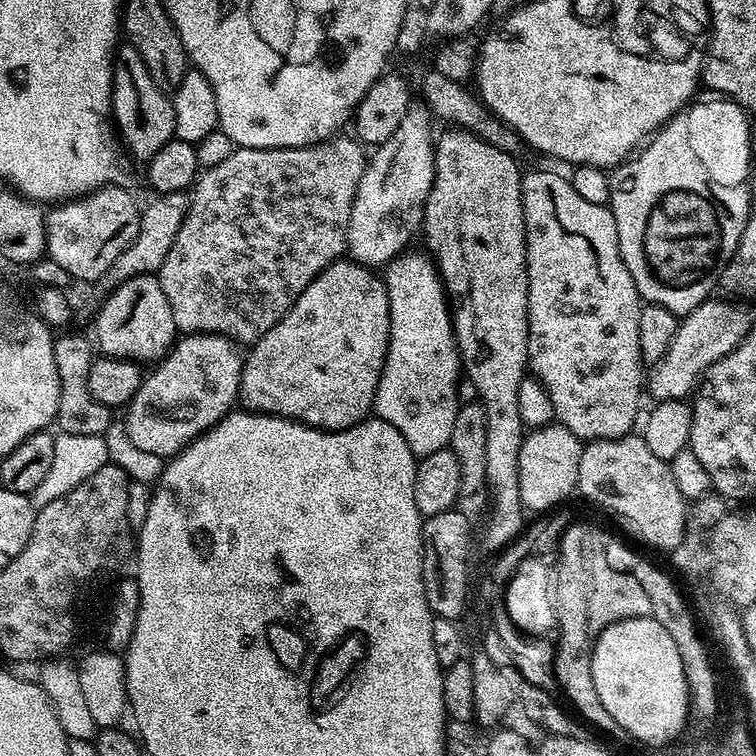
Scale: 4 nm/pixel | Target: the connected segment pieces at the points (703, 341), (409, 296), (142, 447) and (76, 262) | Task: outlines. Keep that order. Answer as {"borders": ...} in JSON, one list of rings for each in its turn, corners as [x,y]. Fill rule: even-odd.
{"borders":[[[[728,298],[716,299],[704,300],[677,323],[670,350],[666,350],[666,354],[646,376],[646,392],[653,396],[653,401],[687,401],[695,393],[705,370],[714,362],[726,358],[726,354],[730,354],[730,350],[734,350],[754,326],[747,303],[733,302]]],[[[408,255],[397,256],[382,272],[384,289],[388,295],[386,310],[390,314],[390,342],[372,407],[379,419],[390,422],[390,426],[394,426],[394,430],[398,430],[402,438],[406,438],[406,446],[410,446],[412,453],[417,458],[423,458],[435,452],[443,452],[450,445],[450,434],[454,430],[458,407],[456,387],[460,380],[460,392],[464,398],[473,397],[476,392],[472,384],[462,383],[460,352],[456,349],[456,335],[452,332],[450,300],[446,295],[444,281],[427,255]]],[[[209,332],[184,334],[173,344],[172,349],[163,360],[155,365],[151,373],[145,375],[142,386],[138,386],[138,394],[126,405],[128,417],[124,420],[124,428],[128,431],[128,440],[140,452],[148,456],[164,456],[171,458],[191,440],[196,440],[202,433],[211,430],[219,420],[233,411],[240,394],[240,379],[244,369],[244,356],[241,349],[225,336],[215,336]]],[[[109,186],[57,203],[46,216],[47,259],[58,262],[76,282],[94,282],[106,274],[114,258],[118,258],[138,234],[142,208],[130,193],[128,188]]]]}

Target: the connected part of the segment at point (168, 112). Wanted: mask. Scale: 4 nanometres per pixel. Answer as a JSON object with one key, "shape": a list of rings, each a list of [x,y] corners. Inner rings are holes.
{"shape":[[[127,42],[121,43],[112,57],[112,119],[128,155],[140,162],[154,158],[176,134],[171,95],[154,84],[142,54]]]}

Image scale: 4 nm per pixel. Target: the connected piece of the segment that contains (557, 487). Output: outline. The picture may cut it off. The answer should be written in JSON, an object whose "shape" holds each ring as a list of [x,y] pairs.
{"shape":[[[558,422],[531,429],[518,454],[518,490],[525,509],[532,514],[547,514],[559,509],[571,492],[577,491],[578,462],[582,458],[582,441]]]}

